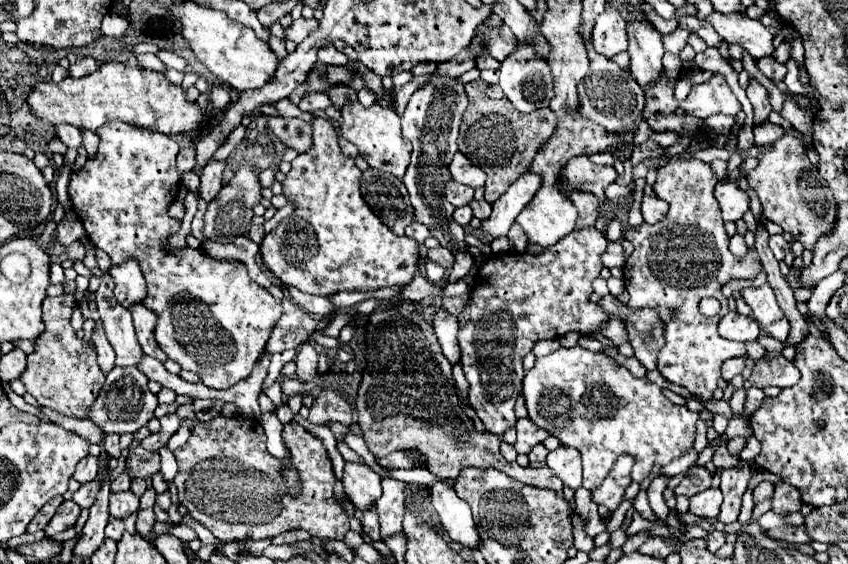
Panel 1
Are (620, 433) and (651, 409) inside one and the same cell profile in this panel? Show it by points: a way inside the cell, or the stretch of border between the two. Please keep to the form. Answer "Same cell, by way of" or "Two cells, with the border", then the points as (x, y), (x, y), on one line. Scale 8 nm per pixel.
Same cell, by way of (628, 413)

